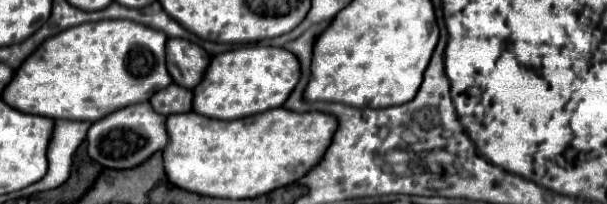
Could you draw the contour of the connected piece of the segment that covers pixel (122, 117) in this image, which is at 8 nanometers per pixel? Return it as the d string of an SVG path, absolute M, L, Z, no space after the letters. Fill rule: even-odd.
M137 103L113 111L105 119L93 123L87 131L87 151L103 167L109 169L131 169L147 161L155 151L161 151L167 145L167 135L163 129L165 117L157 115L149 103Z

